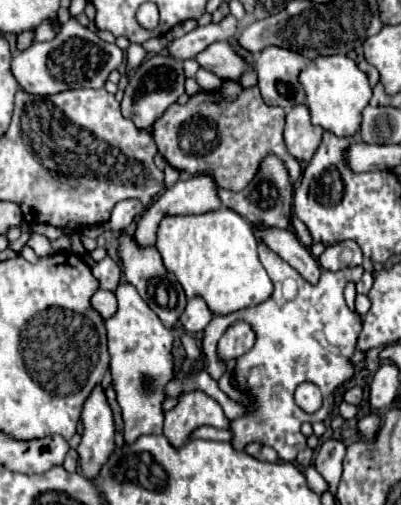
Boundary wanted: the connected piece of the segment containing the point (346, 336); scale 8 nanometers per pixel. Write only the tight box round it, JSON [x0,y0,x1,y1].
[201,244,363,462]

